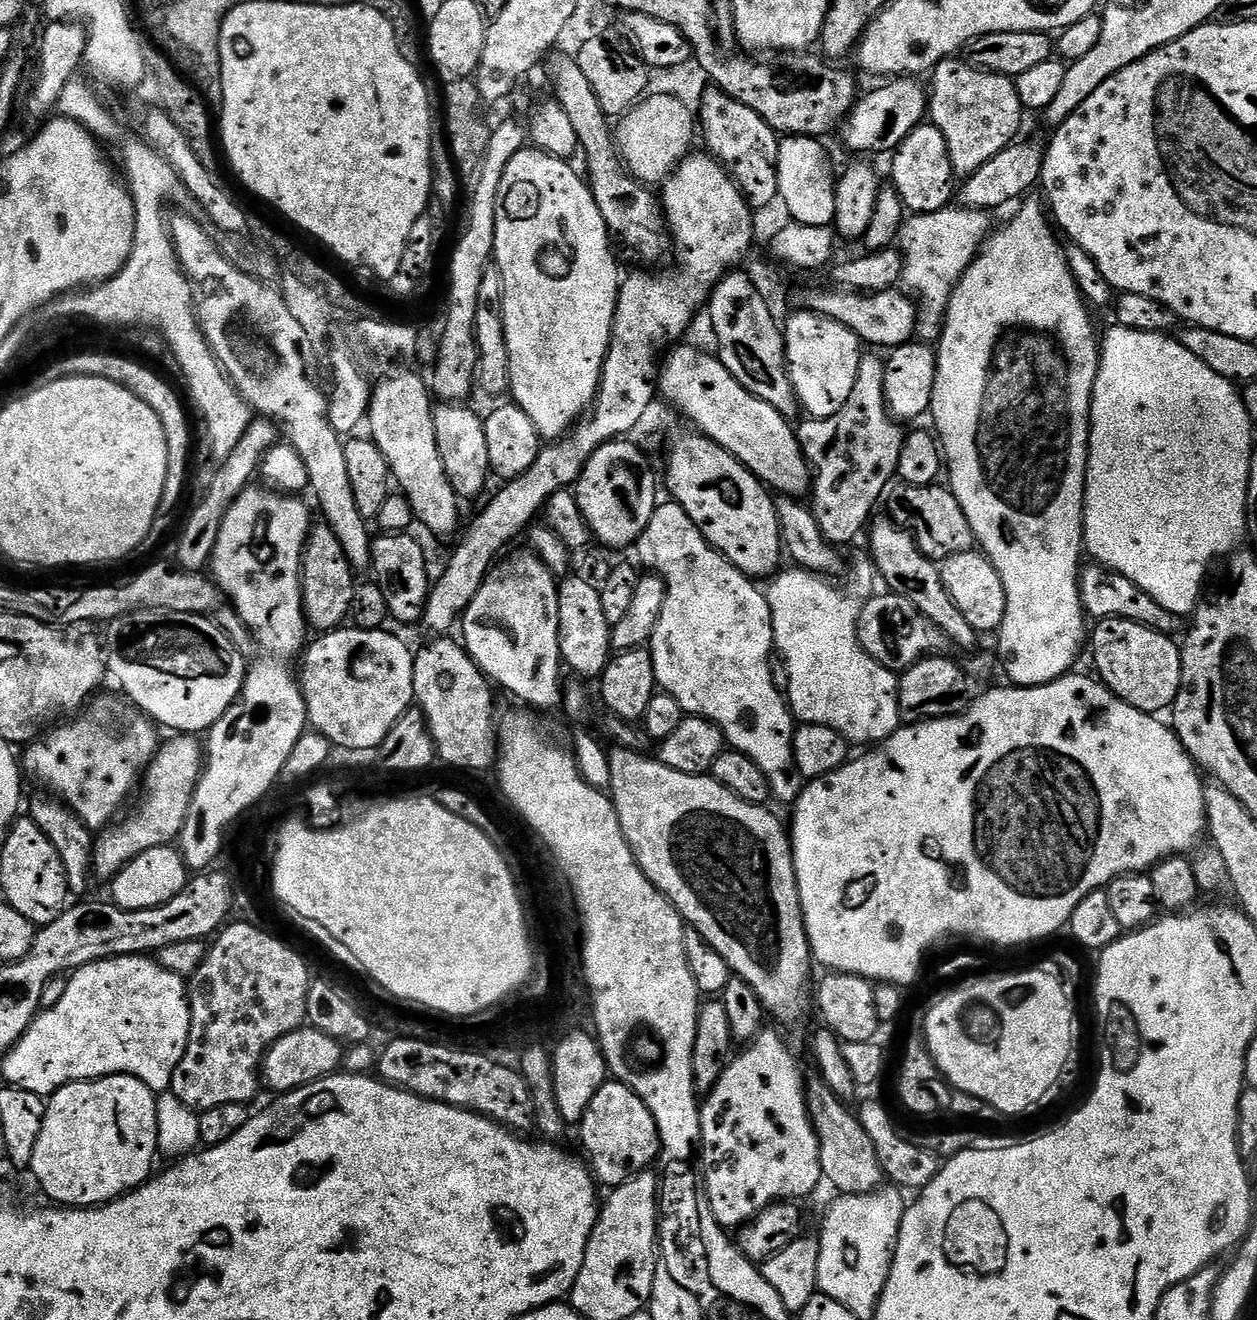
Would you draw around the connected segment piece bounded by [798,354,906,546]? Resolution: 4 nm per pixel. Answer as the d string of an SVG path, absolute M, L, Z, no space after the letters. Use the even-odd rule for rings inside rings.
M861 355L858 362L858 378L854 378L854 390L850 390L850 398L846 398L846 406L842 406L842 410L838 410L838 414L834 414L830 418L822 418L814 420L811 418L805 419L804 425L799 425L798 435L800 437L800 449L804 451L804 456L808 460L808 466L812 473L812 487L810 489L810 507L814 518L818 522L818 526L822 526L822 534L829 542L837 546L848 544L856 535L863 533L869 527L870 521L873 519L872 511L878 508L882 497L887 493L890 482L897 479L896 471L898 470L898 458L902 458L902 446L904 445L905 429L898 423L895 416L892 415L886 402L886 394L884 393L884 360L881 357Z

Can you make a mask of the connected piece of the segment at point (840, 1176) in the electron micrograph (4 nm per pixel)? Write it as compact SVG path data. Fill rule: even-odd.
M822 1078L809 1079L806 1084L808 1097L808 1113L820 1143L820 1170L825 1181L828 1180L840 1194L850 1192L870 1192L881 1187L885 1179L880 1169L878 1154L874 1150L874 1142L870 1142L870 1134L860 1124L860 1117L855 1111L847 1108L845 1101L836 1096L826 1086Z

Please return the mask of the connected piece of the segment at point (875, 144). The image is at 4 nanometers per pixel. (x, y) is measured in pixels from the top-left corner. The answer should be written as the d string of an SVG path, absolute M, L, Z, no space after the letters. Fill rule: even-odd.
M892 78L881 88L859 97L852 111L848 113L838 136L852 152L885 152L891 154L896 147L920 124L925 123L928 116L929 93L916 78Z

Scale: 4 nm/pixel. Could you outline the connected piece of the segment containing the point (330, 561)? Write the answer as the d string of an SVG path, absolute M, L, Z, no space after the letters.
M323 522L317 523L308 533L308 543L304 545L304 558L300 561L300 593L304 599L304 614L309 625L317 633L333 631L349 619L354 602L354 586L358 582L357 577L352 575L352 563L346 558L346 550L342 550L342 542L338 542L338 538L334 536L334 530L330 530Z

